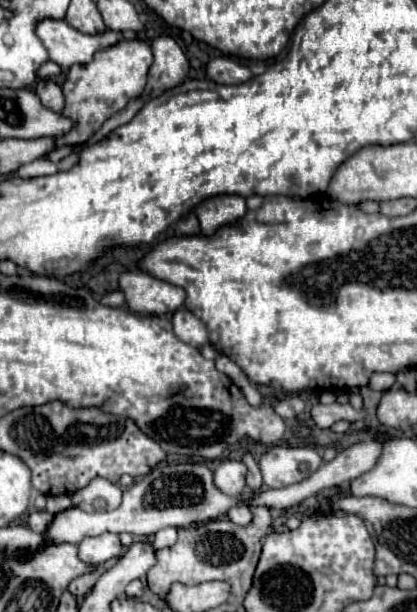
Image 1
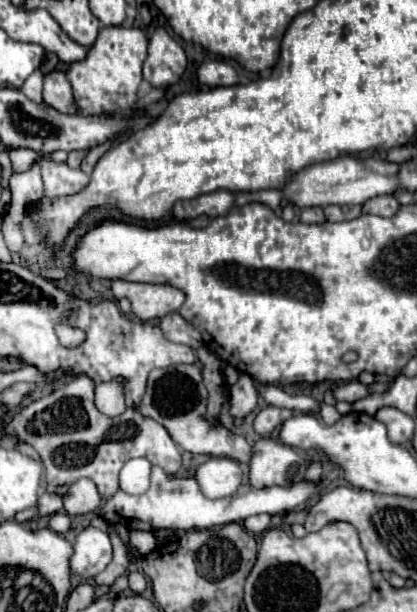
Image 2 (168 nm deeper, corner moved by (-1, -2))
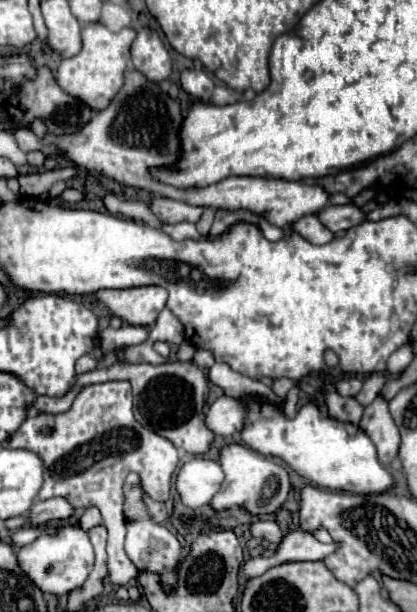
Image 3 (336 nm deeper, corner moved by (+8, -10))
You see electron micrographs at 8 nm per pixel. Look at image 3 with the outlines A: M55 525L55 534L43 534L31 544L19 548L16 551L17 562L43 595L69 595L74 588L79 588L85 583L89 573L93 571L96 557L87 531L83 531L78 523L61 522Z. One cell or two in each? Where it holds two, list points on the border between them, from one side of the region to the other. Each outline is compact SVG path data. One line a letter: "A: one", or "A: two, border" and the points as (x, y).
A: one

